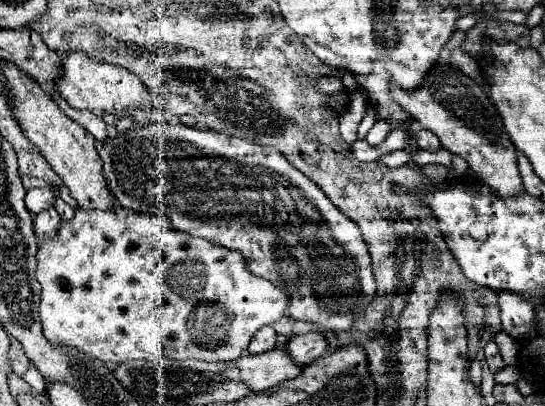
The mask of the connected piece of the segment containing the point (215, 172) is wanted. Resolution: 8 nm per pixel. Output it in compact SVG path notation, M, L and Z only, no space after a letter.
M148 123L118 133L98 147L102 173L114 199L130 211L166 215L174 229L242 251L250 271L290 293L286 315L320 329L348 331L376 297L372 257L360 227L324 195L324 191L292 167L274 147L262 147L220 131L188 125Z

